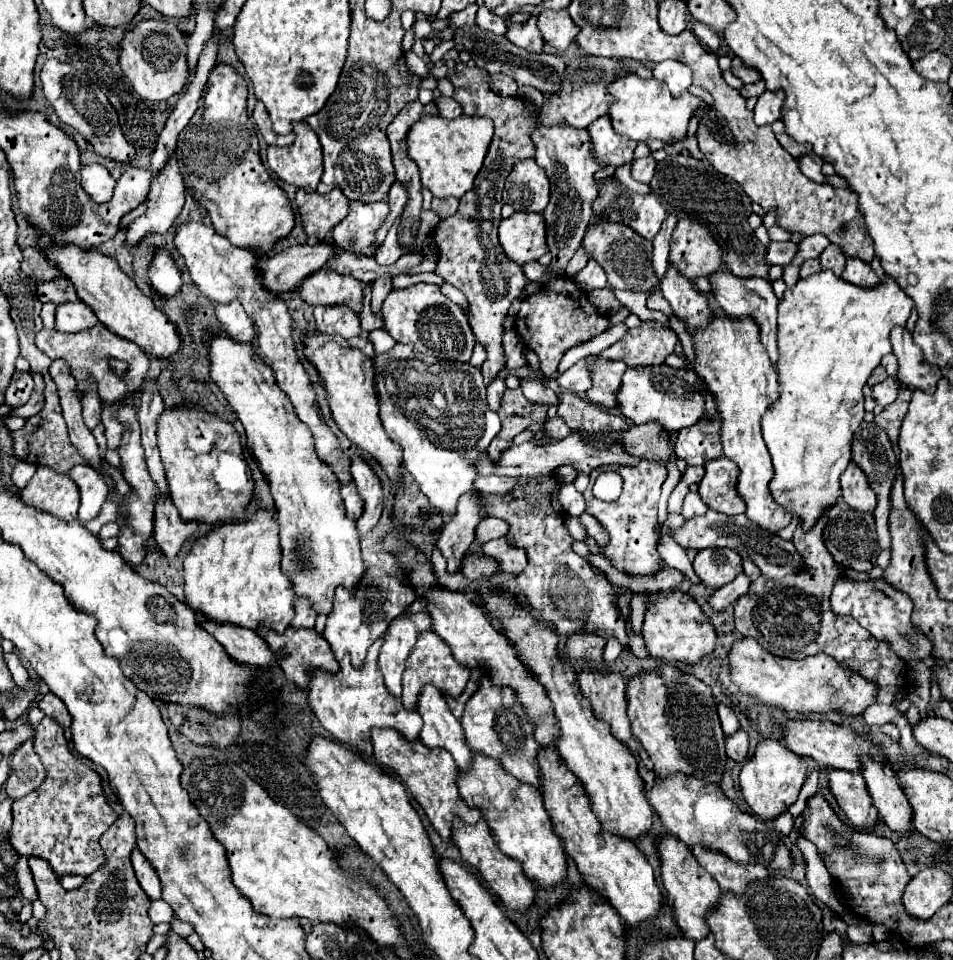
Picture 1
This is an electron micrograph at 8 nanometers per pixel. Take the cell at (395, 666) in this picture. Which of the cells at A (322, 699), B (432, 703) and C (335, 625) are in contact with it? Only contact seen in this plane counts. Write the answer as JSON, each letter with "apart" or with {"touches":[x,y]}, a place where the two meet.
{"A":{"touches":[380,671]},"B":"apart","C":{"touches":[392,620]}}

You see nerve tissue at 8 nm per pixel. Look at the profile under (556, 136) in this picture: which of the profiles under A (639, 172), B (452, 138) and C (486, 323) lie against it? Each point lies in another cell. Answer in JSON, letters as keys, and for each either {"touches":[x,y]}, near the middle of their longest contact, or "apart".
{"A":"apart","B":"apart","C":{"touches":[533,141]}}

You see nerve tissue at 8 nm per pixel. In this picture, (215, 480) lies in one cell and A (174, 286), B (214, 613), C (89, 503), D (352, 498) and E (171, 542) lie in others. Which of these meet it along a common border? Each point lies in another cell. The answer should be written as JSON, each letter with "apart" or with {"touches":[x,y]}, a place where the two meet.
{"A":"apart","B":{"touches":[227,521]},"C":"apart","D":"apart","E":{"touches":[179,513]}}

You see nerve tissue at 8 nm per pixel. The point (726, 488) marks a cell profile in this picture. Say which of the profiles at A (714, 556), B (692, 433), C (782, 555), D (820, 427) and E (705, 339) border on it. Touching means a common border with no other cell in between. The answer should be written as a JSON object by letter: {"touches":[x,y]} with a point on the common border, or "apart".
{"A":"apart","B":{"touches":[712,458]},"C":{"touches":[724,512]},"D":"apart","E":{"touches":[736,480]}}

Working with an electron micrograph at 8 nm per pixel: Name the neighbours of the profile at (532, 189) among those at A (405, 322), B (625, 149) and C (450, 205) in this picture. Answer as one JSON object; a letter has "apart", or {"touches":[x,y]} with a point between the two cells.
{"A":"apart","B":"apart","C":"apart"}

